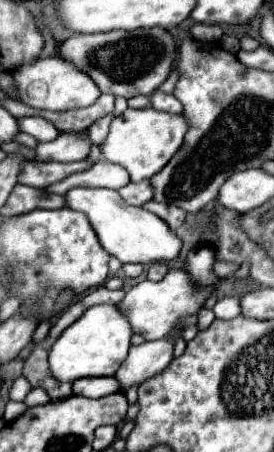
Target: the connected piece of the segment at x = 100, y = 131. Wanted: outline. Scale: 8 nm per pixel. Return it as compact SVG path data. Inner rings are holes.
M107 114L107 116L95 120L95 122L89 126L89 138L91 138L91 142L93 142L95 146L99 146L99 144L105 140L107 128L109 128L111 120L113 120L113 114Z

